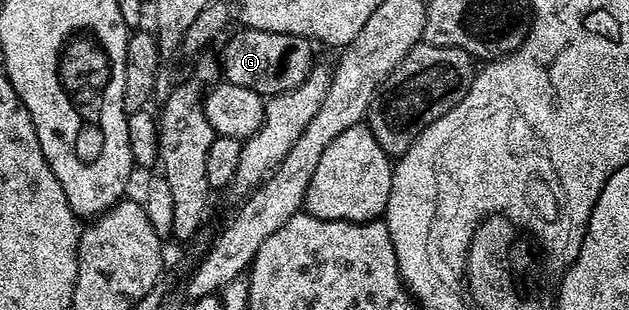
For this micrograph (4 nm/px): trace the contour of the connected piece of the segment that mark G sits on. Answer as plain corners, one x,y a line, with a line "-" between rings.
244,28
237,36
230,37
224,48
223,79
234,86
246,86
246,90
254,90
261,98
289,92
312,72
312,47
313,41
307,36

